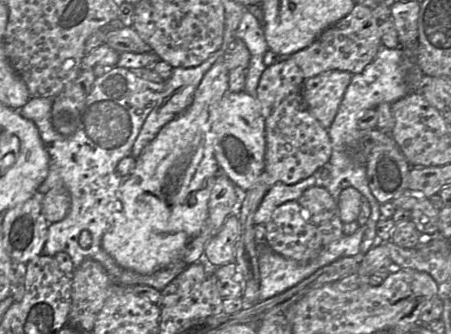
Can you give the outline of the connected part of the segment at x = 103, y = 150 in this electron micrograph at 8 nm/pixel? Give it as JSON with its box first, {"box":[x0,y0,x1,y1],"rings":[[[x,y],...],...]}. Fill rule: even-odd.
{"box":[18,66,187,291],"rings":[[[114,66],[106,74],[95,79],[78,127],[70,136],[59,134],[52,125],[51,97],[30,98],[18,111],[23,118],[31,120],[37,126],[49,154],[49,172],[40,185],[38,194],[44,195],[55,185],[62,185],[71,197],[67,216],[59,222],[49,223],[42,255],[53,257],[58,252],[65,252],[70,256],[75,269],[86,259],[96,260],[105,268],[114,284],[147,285],[159,291],[164,290],[187,267],[183,263],[173,263],[152,274],[142,275],[120,267],[102,248],[103,235],[114,222],[114,214],[120,210],[118,190],[124,177],[117,173],[117,165],[121,159],[131,155],[133,144],[158,99],[159,93],[149,89],[134,71]],[[84,231],[91,235],[88,248],[79,244],[80,235]]]}

